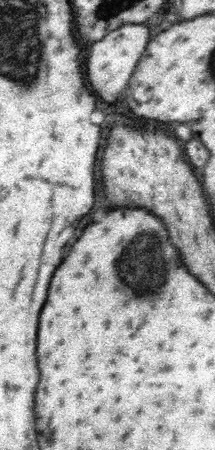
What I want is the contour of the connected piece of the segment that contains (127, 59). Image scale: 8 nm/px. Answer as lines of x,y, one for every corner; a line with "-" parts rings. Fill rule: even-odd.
130,21
130,23
124,23
118,29
108,33
104,39
93,42
85,67
89,71
89,83
92,84
99,97
106,99
106,101
114,101
122,91
126,91
136,66
140,63
144,53
147,52
147,45
151,39
150,25
146,25
145,21
142,23

